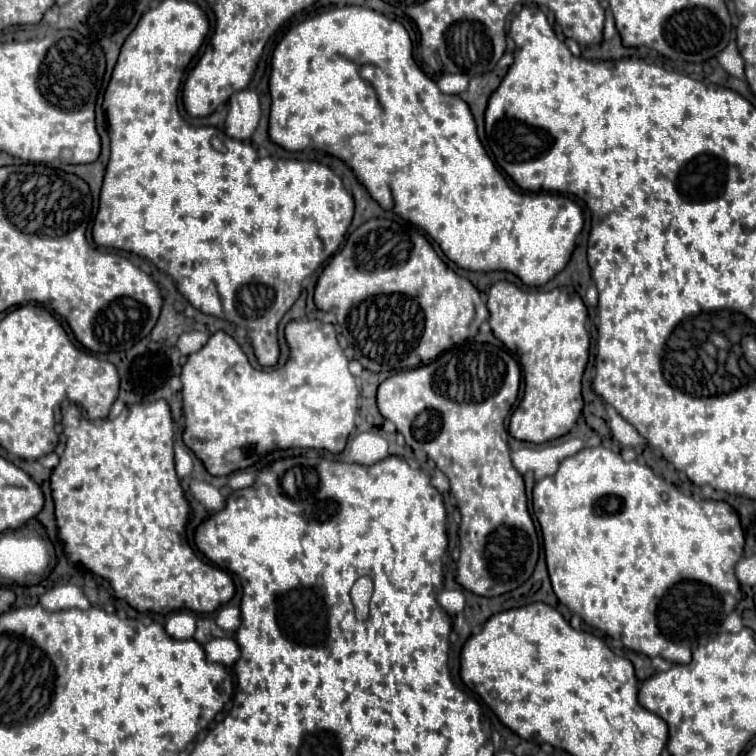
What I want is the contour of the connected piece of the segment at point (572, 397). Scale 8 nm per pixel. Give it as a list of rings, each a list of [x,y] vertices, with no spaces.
[[[499,281],[489,289],[487,307],[491,311],[489,325],[493,335],[511,347],[513,353],[519,353],[519,363],[523,367],[525,377],[525,395],[519,407],[513,411],[509,421],[509,433],[515,439],[529,443],[545,443],[563,437],[575,425],[581,409],[581,377],[587,365],[587,349],[589,349],[589,333],[585,329],[587,307],[573,287],[559,287],[551,291],[525,291],[507,281]]]

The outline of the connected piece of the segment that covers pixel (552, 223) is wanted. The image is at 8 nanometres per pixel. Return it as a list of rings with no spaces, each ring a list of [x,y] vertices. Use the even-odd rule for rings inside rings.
[[[339,7],[321,15],[315,15],[291,31],[285,33],[285,37],[279,41],[279,45],[273,51],[271,57],[271,75],[269,75],[269,93],[271,93],[271,113],[269,113],[269,139],[277,145],[281,145],[287,151],[303,151],[303,149],[315,149],[315,151],[327,151],[329,155],[341,159],[355,175],[357,179],[367,187],[369,195],[379,203],[379,191],[383,187],[391,193],[391,211],[403,217],[405,221],[417,225],[423,229],[445,253],[447,259],[451,259],[457,267],[467,271],[509,271],[517,275],[525,285],[539,287],[551,281],[569,261],[573,249],[575,249],[575,237],[583,229],[583,211],[581,207],[561,193],[519,193],[511,189],[501,175],[501,171],[493,165],[487,151],[483,149],[473,115],[469,111],[469,105],[459,95],[445,95],[439,91],[435,81],[431,81],[413,61],[413,45],[405,31],[405,27],[393,19],[387,19],[385,15],[367,9],[367,7]]]

